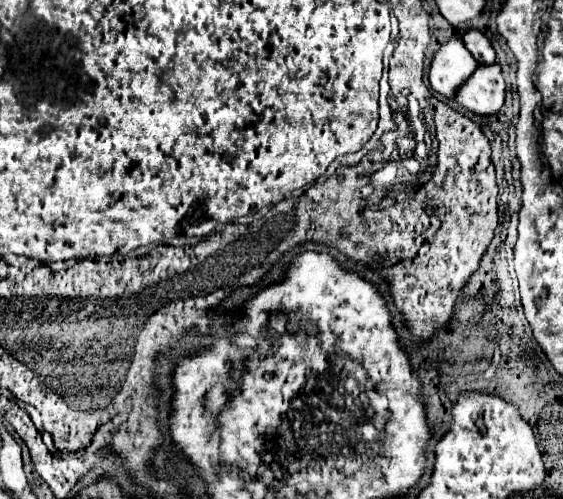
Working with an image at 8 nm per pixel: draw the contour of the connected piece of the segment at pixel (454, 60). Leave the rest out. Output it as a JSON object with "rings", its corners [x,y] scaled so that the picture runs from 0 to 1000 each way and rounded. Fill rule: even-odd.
{"rings":[[[805,76],[805,80],[783,88],[766,108],[766,128],[762,128],[766,176],[790,196],[805,196],[805,192],[798,192],[798,184],[805,184],[805,176],[812,176],[812,168],[819,168],[819,160],[826,160],[826,152],[833,152],[833,144],[840,144],[840,132],[847,132],[847,120],[840,120],[840,112],[829,104],[829,96],[822,92],[819,80]]]}

